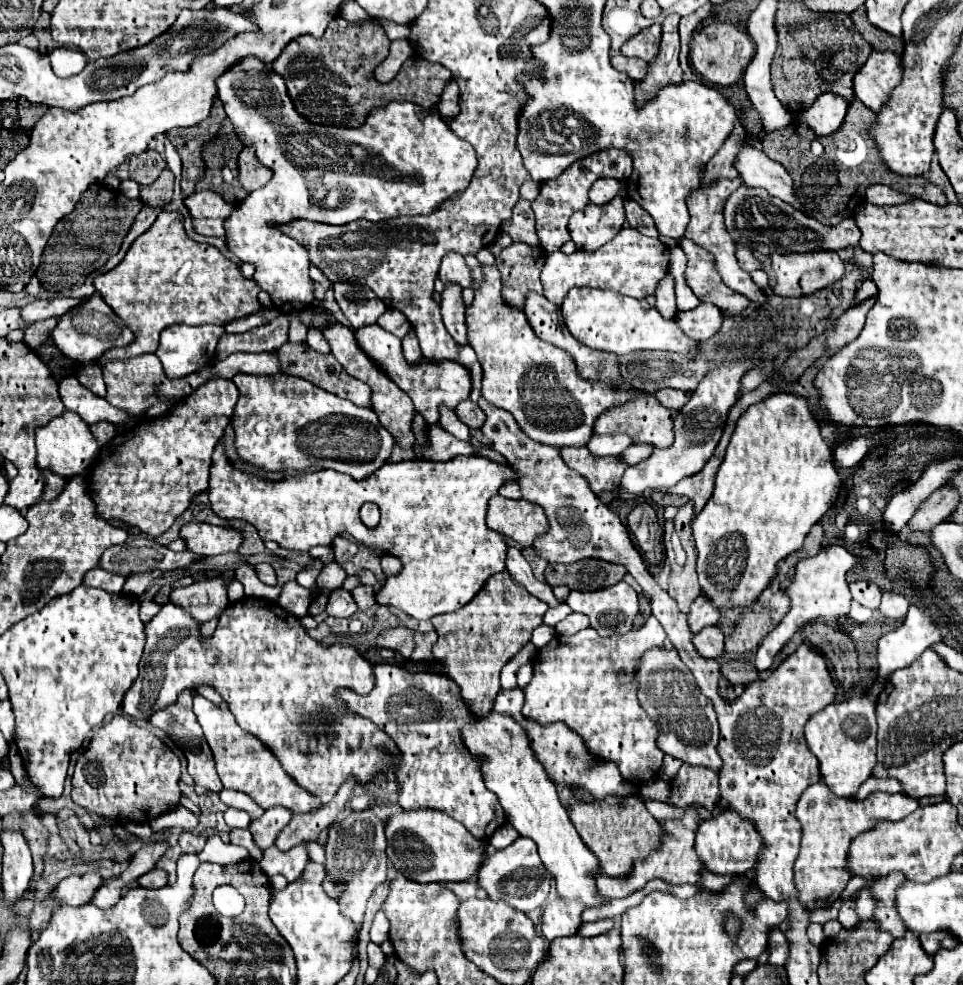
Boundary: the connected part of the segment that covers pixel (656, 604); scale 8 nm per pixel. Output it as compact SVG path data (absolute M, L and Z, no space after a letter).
M484 397L478 399L478 405L486 415L486 421L480 429L482 435L486 439L490 439L492 447L502 457L506 457L510 467L514 467L520 473L518 483L522 487L524 499L538 503L548 515L550 531L546 535L540 535L534 541L536 555L546 559L548 563L564 563L564 565L586 559L586 557L596 557L596 559L608 561L608 563L622 565L636 579L636 583L644 589L644 593L650 597L652 615L660 621L660 625L668 633L670 643L674 645L674 649L678 651L678 655L686 663L686 667L692 671L692 675L694 675L694 679L702 691L702 687L704 687L702 685L702 673L706 667L706 659L702 659L692 645L692 633L688 629L686 615L682 611L678 611L678 605L674 603L674 599L652 579L642 555L632 545L628 529L622 525L618 515L612 513L608 509L608 505L604 505L592 493L588 481L582 475L578 475L574 469L570 469L564 463L558 449L542 445L538 441L532 441L526 433L522 433L516 419L512 417L512 413L490 405Z

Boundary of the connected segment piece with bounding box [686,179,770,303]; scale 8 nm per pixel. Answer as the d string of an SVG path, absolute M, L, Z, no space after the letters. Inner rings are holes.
M716 179L708 187L692 189L688 199L686 199L688 201L688 211L690 211L690 223L686 227L686 237L692 239L694 243L698 243L700 247L706 247L708 251L712 251L712 255L718 263L718 271L720 271L726 286L746 295L754 303L766 303L766 295L764 295L762 289L770 287L768 285L768 275L760 269L752 271L752 273L740 269L740 265L736 261L736 243L734 243L734 239L730 237L730 233L726 231L726 225L724 225L724 203L726 203L728 195L738 187L740 187L740 179ZM750 275L752 275L752 278Z

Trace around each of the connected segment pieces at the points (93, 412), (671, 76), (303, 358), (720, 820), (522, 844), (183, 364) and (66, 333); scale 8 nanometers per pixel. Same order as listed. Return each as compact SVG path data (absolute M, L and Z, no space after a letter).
M64 377L60 381L60 395L62 403L68 411L78 413L88 425L94 425L98 421L122 421L122 411L114 411L106 399L96 397L92 391L88 391L76 377Z
M668 15L662 23L662 39L658 45L658 55L652 63L648 63L646 77L636 85L634 103L638 109L642 109L644 103L654 99L662 87L682 83L682 69L678 65L678 53L680 53L678 21L680 15Z
M284 343L278 351L278 363L280 363L280 373L284 375L294 375L294 377L300 377L314 383L316 387L328 391L328 393L334 393L342 399L348 399L360 407L370 407L370 397L372 397L372 391L366 383L350 377L346 371L342 371L342 365L336 361L336 357L332 353L318 353L312 348L308 347L306 343Z
M724 811L700 823L696 831L694 847L700 859L706 863L708 871L718 873L718 875L744 875L744 873L754 871L758 863L758 855L764 847L764 839L752 821L742 819L736 811Z
M518 837L506 849L494 851L486 857L486 863L482 863L482 871L478 873L478 885L488 893L490 899L506 901L514 909L528 913L546 901L552 885L552 873L542 865L536 843L528 837Z
M170 325L166 327L166 331L162 331L160 335L160 345L156 349L156 355L162 361L162 367L166 371L166 375L170 379L180 379L186 377L198 369L202 369L204 365L208 365L208 361L214 361L216 355L216 345L218 339L224 335L224 327L190 327L190 325Z
M82 303L62 315L58 327L52 331L52 339L66 357L80 363L94 363L110 349L128 347L134 341L134 333L106 303Z

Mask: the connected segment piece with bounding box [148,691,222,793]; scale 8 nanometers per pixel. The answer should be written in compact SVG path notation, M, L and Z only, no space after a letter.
M186 691L186 695L178 697L178 703L174 703L174 707L166 707L166 711L158 711L154 713L150 719L148 719L154 727L166 731L172 741L184 751L186 759L188 759L188 773L190 777L194 779L194 783L202 789L208 789L208 791L214 791L218 793L222 789L222 783L218 779L218 773L214 771L214 759L210 755L210 747L202 735L202 729L198 727L198 721L196 721L196 715L192 713L192 691Z

